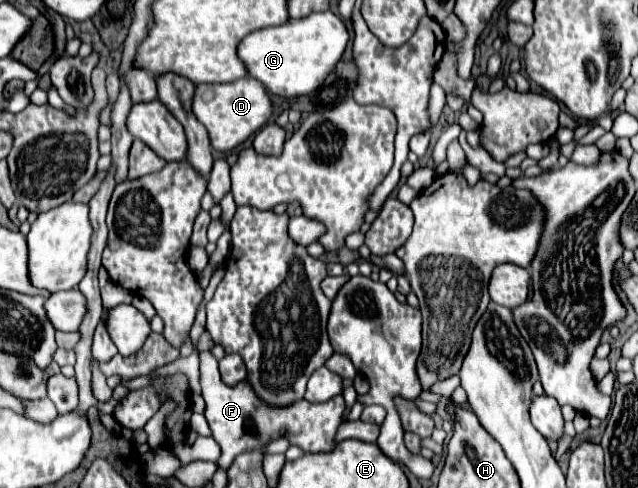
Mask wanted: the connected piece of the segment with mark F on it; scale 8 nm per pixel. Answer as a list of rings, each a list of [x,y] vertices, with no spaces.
[[[211,351],[200,353],[200,383],[202,383],[202,397],[206,401],[206,419],[212,429],[212,437],[222,447],[222,455],[216,461],[220,469],[228,469],[234,457],[248,449],[258,449],[262,443],[268,443],[280,435],[288,435],[292,445],[302,447],[306,453],[324,453],[332,451],[334,447],[334,435],[338,425],[344,421],[344,399],[342,395],[332,397],[324,403],[308,403],[298,401],[296,405],[290,405],[290,409],[272,409],[264,407],[264,403],[252,393],[252,387],[248,381],[242,381],[234,387],[224,385],[220,379],[219,364]]]

